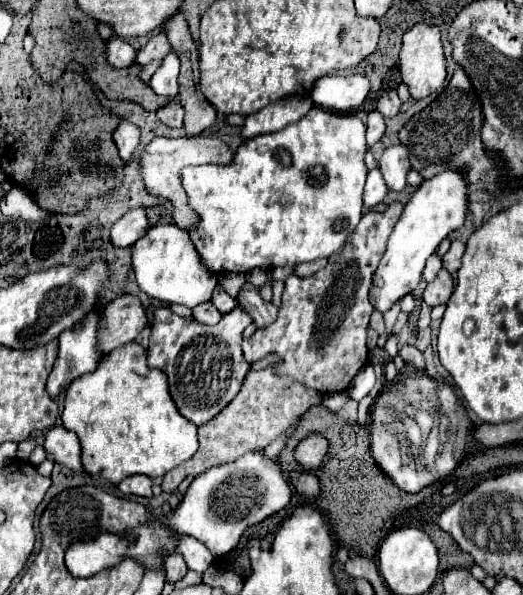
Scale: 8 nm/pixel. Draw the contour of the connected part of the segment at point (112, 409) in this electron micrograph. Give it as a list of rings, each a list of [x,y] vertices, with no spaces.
[[[128,343],[114,349],[94,373],[78,377],[66,391],[62,423],[68,431],[74,431],[82,445],[82,465],[88,475],[102,475],[110,483],[118,485],[130,475],[164,477],[170,469],[188,461],[196,449],[196,425],[188,423],[172,403],[168,393],[168,379],[162,371],[152,371],[146,367],[146,351],[138,343]]]

